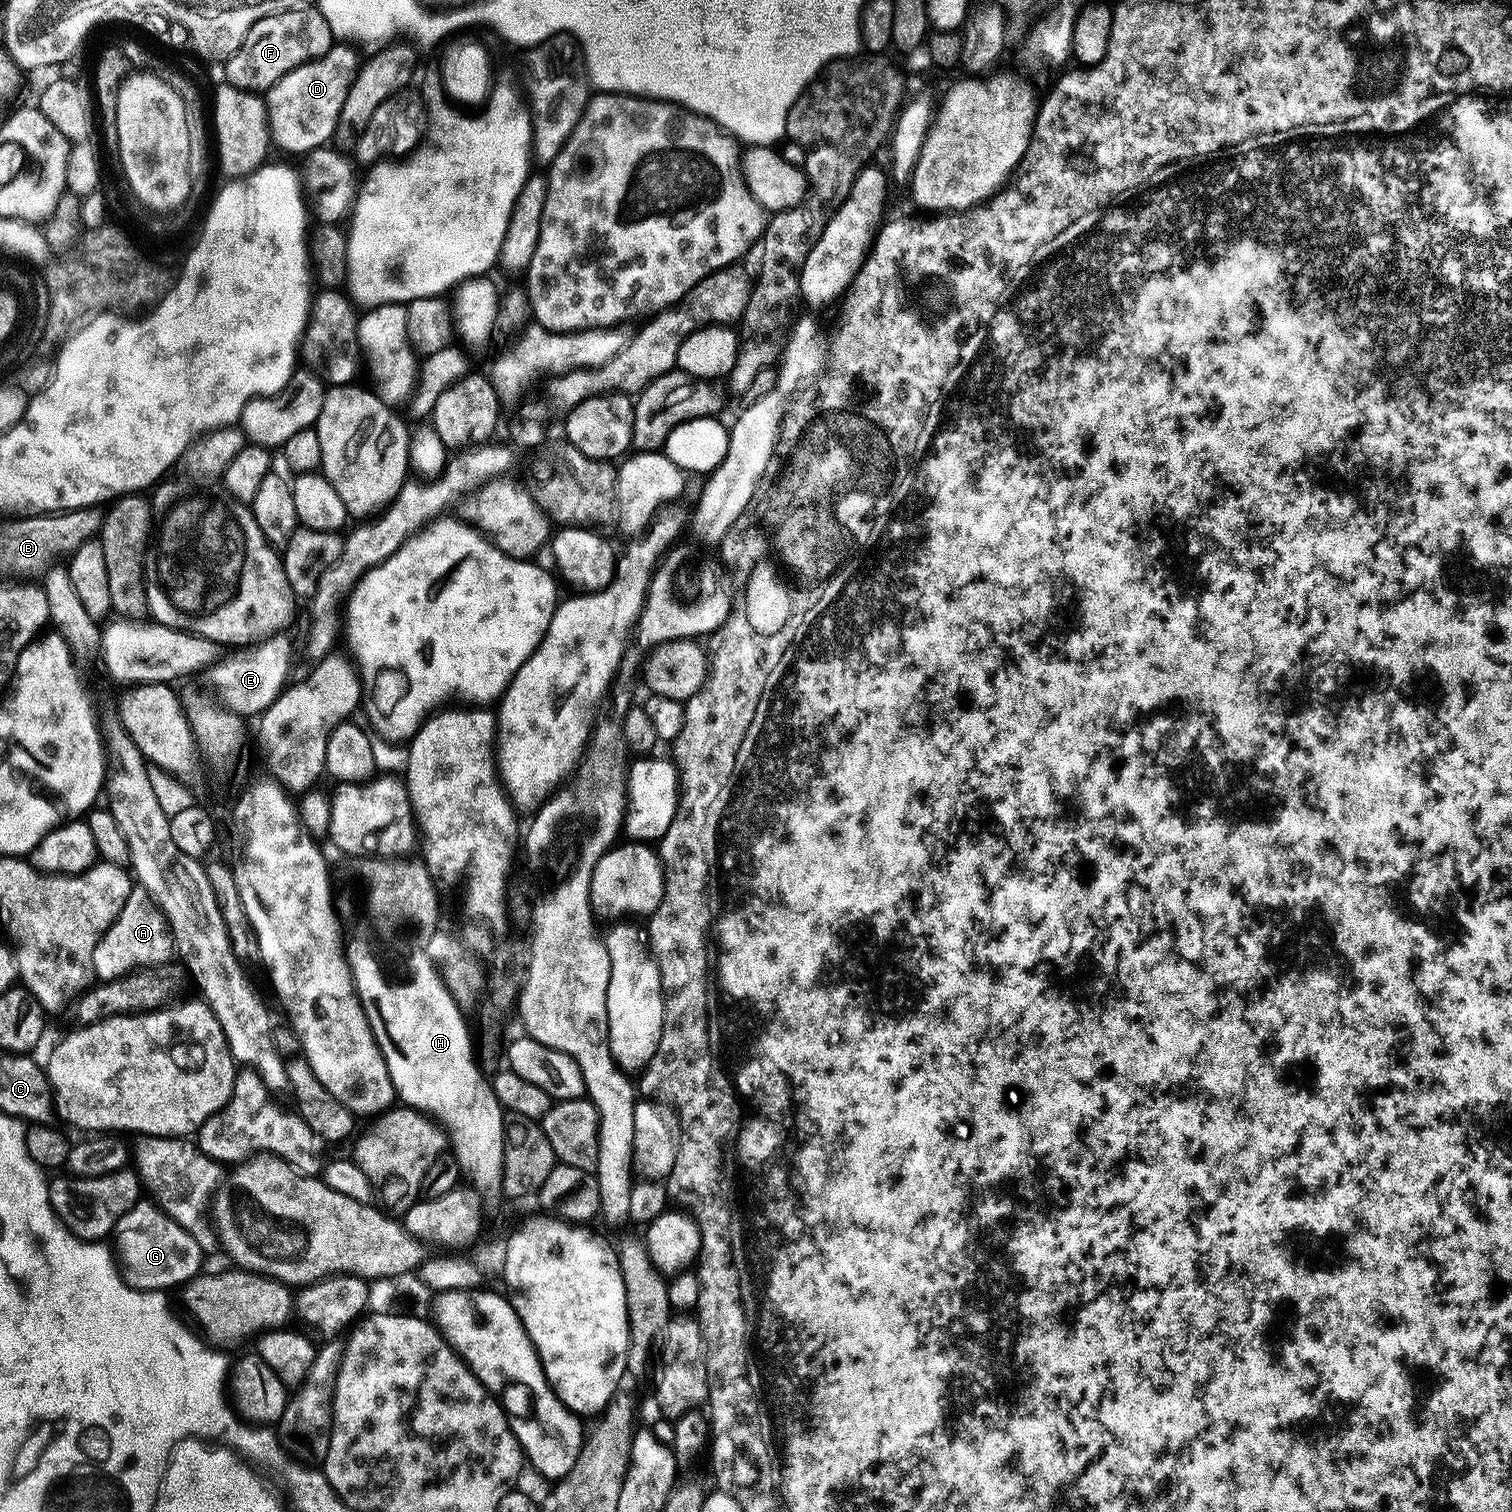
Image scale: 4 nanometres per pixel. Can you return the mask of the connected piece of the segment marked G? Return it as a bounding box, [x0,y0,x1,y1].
[114,1202,206,1292]

